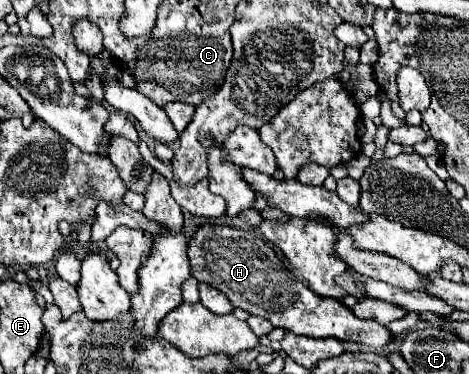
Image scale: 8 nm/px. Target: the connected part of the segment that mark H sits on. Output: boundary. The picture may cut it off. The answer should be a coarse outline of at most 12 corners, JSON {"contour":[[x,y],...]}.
{"contour":[[201,225],[191,275],[307,337],[383,347],[357,319],[283,267],[259,235]]}

